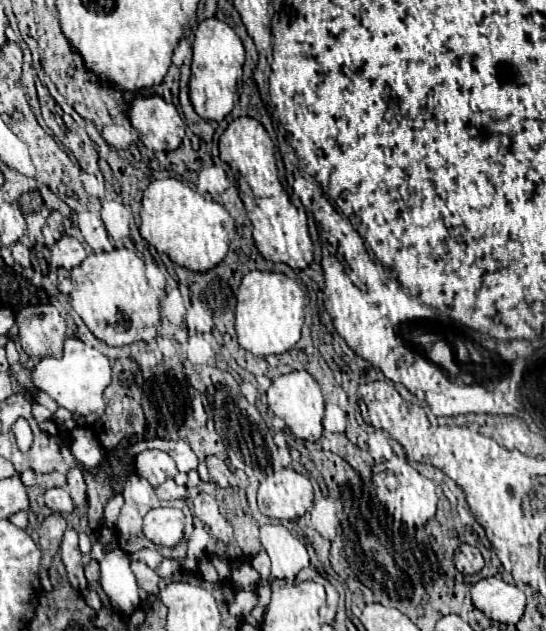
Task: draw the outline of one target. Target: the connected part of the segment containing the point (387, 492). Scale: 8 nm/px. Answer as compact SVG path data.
M393 455L389 461L379 463L373 467L373 485L379 501L387 507L391 515L399 513L399 519L409 527L423 527L431 517L435 517L437 495L435 485L427 477L419 475L405 457Z

